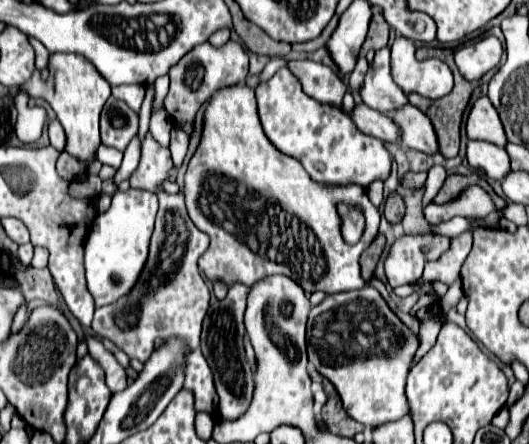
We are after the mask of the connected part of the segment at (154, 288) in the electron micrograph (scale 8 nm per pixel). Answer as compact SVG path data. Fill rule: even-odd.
M150 135L142 143L142 159L138 169L130 177L130 187L134 189L146 189L152 191L158 197L160 209L156 215L156 229L152 233L150 241L150 255L148 263L132 289L130 295L122 297L120 301L112 303L110 307L100 307L94 313L92 331L98 337L110 339L118 349L122 349L130 359L138 359L146 363L154 351L154 339L172 339L178 337L186 343L190 351L198 347L200 341L200 329L202 319L208 311L210 303L210 291L200 275L198 269L198 257L208 247L208 235L198 231L194 223L190 221L186 207L184 207L184 195L170 195L162 189L162 183L170 177L172 171L172 157L170 149L158 145ZM168 223L182 223L184 235L178 239L170 239L168 235Z

